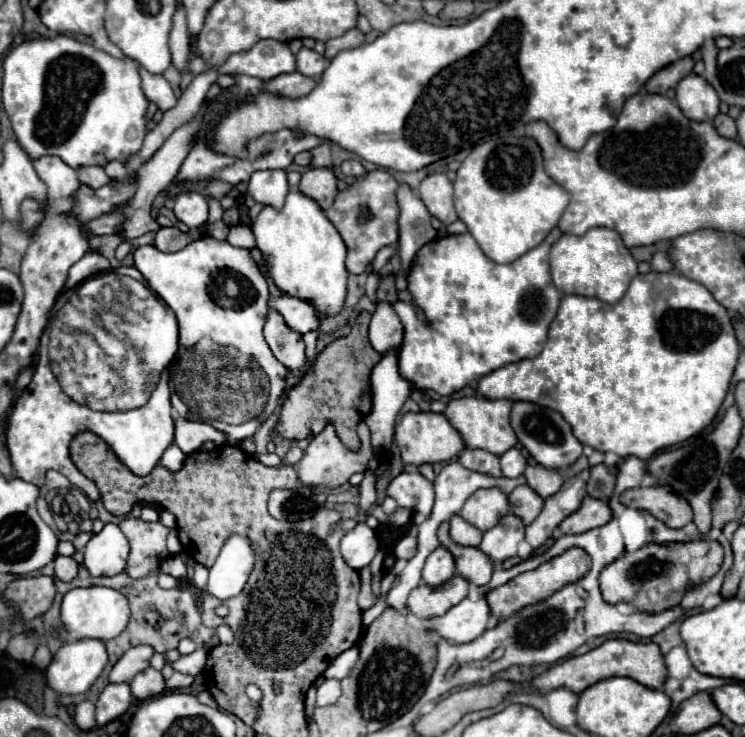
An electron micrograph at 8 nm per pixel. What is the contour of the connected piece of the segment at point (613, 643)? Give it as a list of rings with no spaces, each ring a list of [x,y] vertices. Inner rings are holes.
[[[607,640],[583,656],[567,658],[565,662],[551,666],[545,674],[541,674],[533,682],[533,686],[543,692],[551,692],[555,688],[565,686],[565,688],[573,690],[575,694],[581,694],[587,686],[599,682],[601,678],[611,678],[611,676],[627,676],[627,678],[641,682],[647,688],[659,690],[659,688],[663,688],[663,684],[667,680],[665,658],[655,642],[645,644],[645,642],[629,642],[629,640]]]

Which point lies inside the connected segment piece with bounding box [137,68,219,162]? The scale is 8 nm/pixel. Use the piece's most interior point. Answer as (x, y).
(189, 102)

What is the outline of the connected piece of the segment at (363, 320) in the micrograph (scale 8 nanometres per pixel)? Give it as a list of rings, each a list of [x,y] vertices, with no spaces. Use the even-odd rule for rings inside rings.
[[[361,312],[353,326],[351,334],[333,340],[323,348],[323,352],[315,358],[311,370],[287,392],[281,418],[277,424],[277,432],[283,438],[299,440],[307,436],[319,434],[327,422],[337,428],[337,436],[349,450],[359,450],[361,442],[357,436],[357,424],[371,410],[371,384],[369,376],[373,366],[381,360],[381,354],[371,350],[367,330],[369,330],[369,312]]]

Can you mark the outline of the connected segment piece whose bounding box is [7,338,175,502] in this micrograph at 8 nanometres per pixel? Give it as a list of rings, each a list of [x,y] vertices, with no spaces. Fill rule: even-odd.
[[[43,338],[39,352],[37,352],[37,364],[35,364],[33,378],[29,386],[15,400],[15,406],[9,416],[7,448],[11,454],[15,476],[35,486],[43,486],[47,470],[57,470],[65,474],[75,486],[79,486],[89,496],[89,500],[93,502],[99,500],[97,486],[73,466],[73,460],[69,456],[69,444],[73,436],[81,432],[97,434],[99,438],[105,440],[105,444],[113,450],[129,470],[137,476],[147,476],[159,464],[161,454],[175,440],[169,380],[159,380],[153,396],[141,408],[127,410],[127,412],[95,412],[87,406],[79,406],[61,390],[57,378],[51,372],[50,359],[47,354],[47,338]]]

